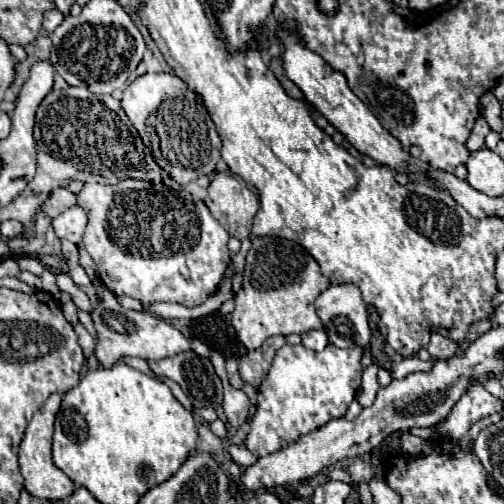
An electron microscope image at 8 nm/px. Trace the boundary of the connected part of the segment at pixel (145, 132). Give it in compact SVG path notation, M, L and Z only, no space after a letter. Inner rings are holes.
M145 74L131 82L121 98L121 108L151 150L159 168L177 184L189 184L203 174L215 172L221 140L203 100L175 74ZM209 158L209 160L207 160Z

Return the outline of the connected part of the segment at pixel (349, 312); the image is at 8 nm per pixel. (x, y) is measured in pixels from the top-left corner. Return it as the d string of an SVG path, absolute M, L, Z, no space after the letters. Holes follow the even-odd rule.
M341 284L341 286L327 288L325 292L321 292L317 296L315 308L317 308L319 318L323 320L323 326L325 326L325 332L329 336L331 344L335 344L337 348L351 348L351 346L359 346L363 350L369 348L371 330L369 330L369 324L367 324L367 308L365 308L361 292L355 284ZM335 318L345 318L347 322L333 324Z

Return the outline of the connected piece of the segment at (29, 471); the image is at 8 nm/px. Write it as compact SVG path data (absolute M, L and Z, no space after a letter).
M51 394L47 398L47 402L41 406L41 410L35 412L33 420L29 422L25 436L21 440L21 450L19 450L19 466L21 466L21 474L25 478L25 490L33 496L39 498L47 498L47 500L63 500L69 498L75 490L75 484L71 482L71 478L61 472L53 460L51 460L51 438L53 438L53 422L55 422L55 414L59 410L61 404L61 396L59 394Z

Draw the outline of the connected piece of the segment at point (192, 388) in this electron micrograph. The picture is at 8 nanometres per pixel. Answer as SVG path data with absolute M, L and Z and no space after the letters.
M189 350L189 352L181 352L177 356L163 358L157 362L151 360L149 366L157 376L175 380L193 406L197 408L221 406L223 386L209 358L203 358L195 354L193 350Z

